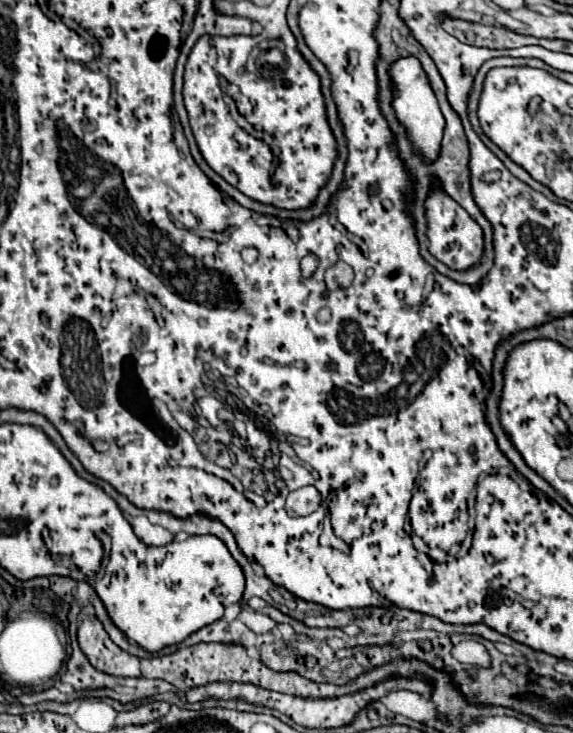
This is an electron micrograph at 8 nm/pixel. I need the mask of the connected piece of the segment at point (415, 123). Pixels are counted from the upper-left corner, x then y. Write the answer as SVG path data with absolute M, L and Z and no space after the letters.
M401 57L401 59L391 63L389 77L391 77L391 91L393 91L391 107L395 111L397 121L405 127L413 149L427 163L429 163L429 159L437 159L437 151L441 151L445 119L443 119L443 113L439 109L437 97L431 89L431 83L429 83L429 77L427 77L425 69L421 67L417 57Z

